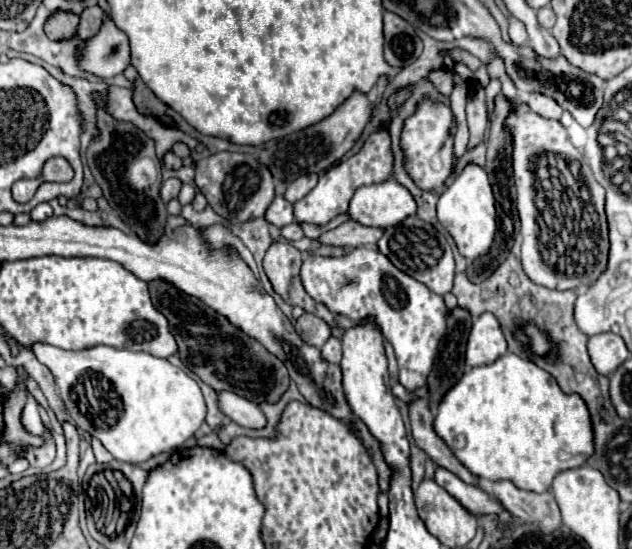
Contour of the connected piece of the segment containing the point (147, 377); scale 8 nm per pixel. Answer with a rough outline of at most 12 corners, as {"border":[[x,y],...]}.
{"border":[[31,352],[115,460],[179,448],[207,406],[149,352]]}

